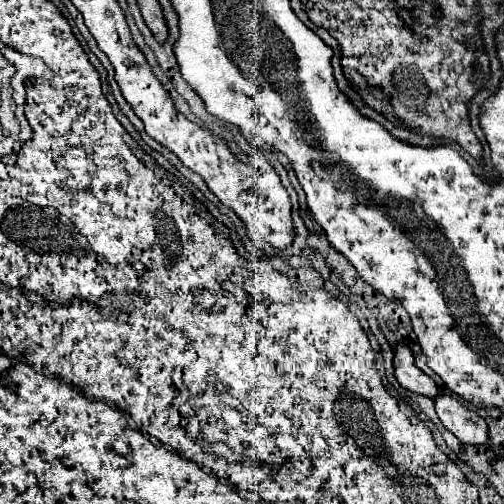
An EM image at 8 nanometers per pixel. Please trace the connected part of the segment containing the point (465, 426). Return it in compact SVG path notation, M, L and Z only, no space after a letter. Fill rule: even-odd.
M437 396L435 410L441 424L451 430L463 444L483 446L489 440L485 420L479 414L461 406L453 396Z

